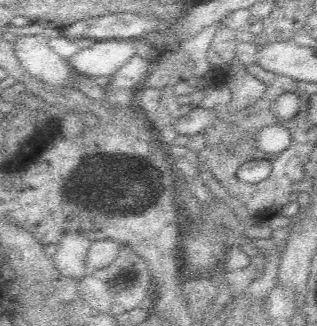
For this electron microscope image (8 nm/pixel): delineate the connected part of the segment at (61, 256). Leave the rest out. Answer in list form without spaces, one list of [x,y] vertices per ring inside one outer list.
[[[84,232],[63,233],[52,255],[54,265],[60,275],[76,280],[82,279],[86,274],[85,259],[90,246],[90,238]]]

